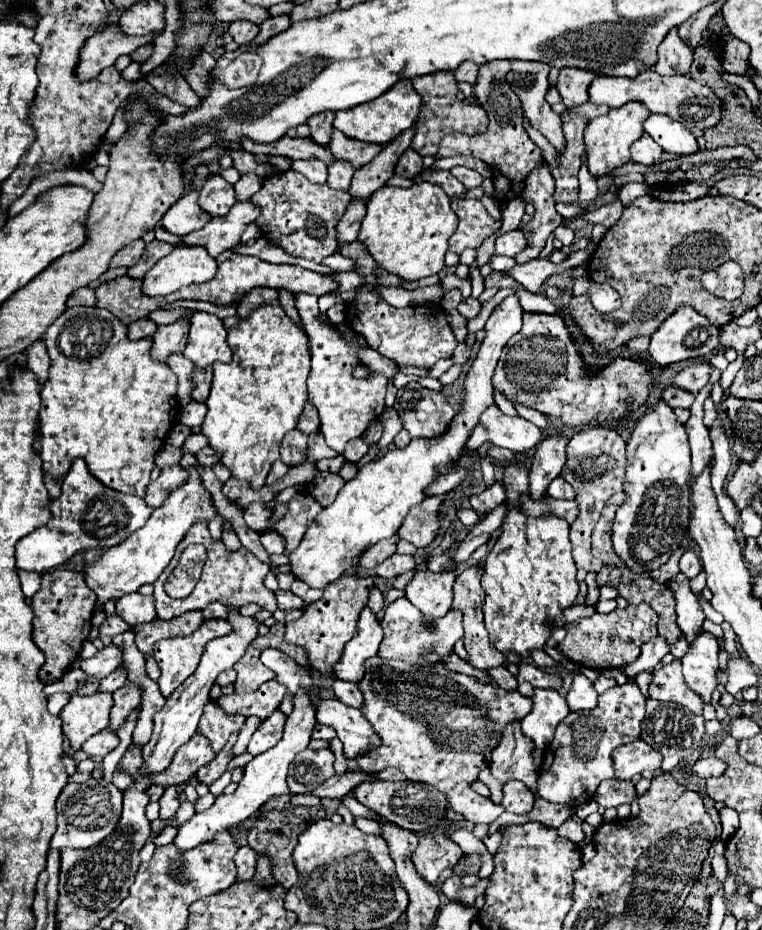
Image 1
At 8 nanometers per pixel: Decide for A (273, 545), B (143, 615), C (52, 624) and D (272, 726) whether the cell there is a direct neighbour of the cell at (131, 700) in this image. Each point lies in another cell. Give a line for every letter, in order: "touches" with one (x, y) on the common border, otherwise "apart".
A: apart
B: apart
C: apart
D: apart

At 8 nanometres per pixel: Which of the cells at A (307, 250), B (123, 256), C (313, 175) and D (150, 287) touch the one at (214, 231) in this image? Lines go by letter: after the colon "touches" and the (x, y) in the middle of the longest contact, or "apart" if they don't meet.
A: touches (257, 209)
B: apart
C: apart
D: touches (199, 246)

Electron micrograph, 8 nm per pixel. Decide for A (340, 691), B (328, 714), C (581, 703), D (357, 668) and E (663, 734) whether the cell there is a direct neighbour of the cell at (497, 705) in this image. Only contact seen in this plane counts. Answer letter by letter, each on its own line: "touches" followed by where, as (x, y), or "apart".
A: touches (362, 695)
B: touches (376, 734)
C: apart
D: touches (365, 668)
E: apart

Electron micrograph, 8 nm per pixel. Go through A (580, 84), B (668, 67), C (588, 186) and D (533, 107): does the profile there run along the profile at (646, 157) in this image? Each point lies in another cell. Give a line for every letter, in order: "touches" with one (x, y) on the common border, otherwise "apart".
A: apart
B: apart
C: apart
D: apart

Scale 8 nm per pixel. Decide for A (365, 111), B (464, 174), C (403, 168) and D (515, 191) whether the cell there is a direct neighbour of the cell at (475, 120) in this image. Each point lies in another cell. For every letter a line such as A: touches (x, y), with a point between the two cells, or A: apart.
A: touches (420, 105)
B: apart
C: touches (416, 151)
D: touches (467, 134)

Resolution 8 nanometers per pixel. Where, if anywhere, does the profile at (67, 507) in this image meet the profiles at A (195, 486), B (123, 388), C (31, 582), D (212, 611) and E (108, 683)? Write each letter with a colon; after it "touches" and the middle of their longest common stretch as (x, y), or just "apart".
A: touches (130, 534)
B: touches (94, 478)
C: touches (30, 571)
D: apart
E: apart

